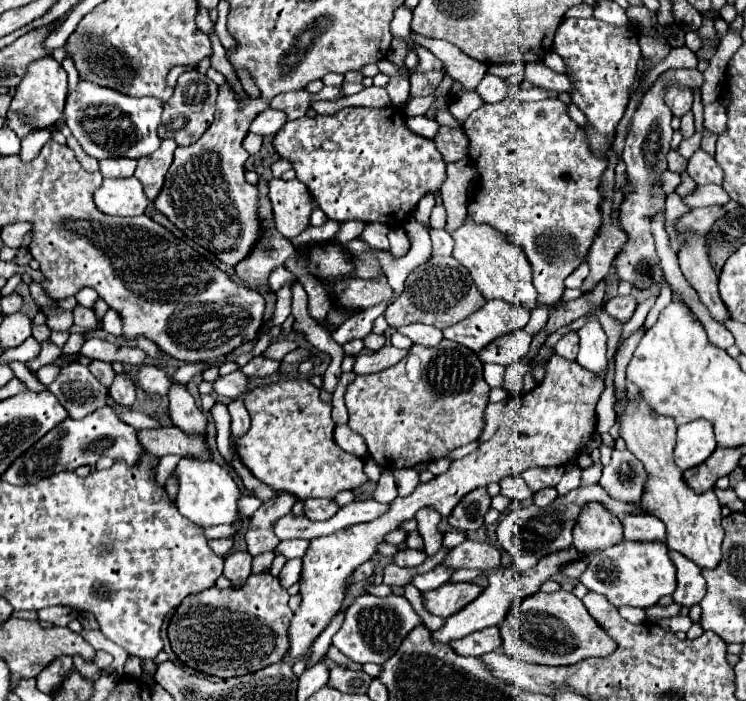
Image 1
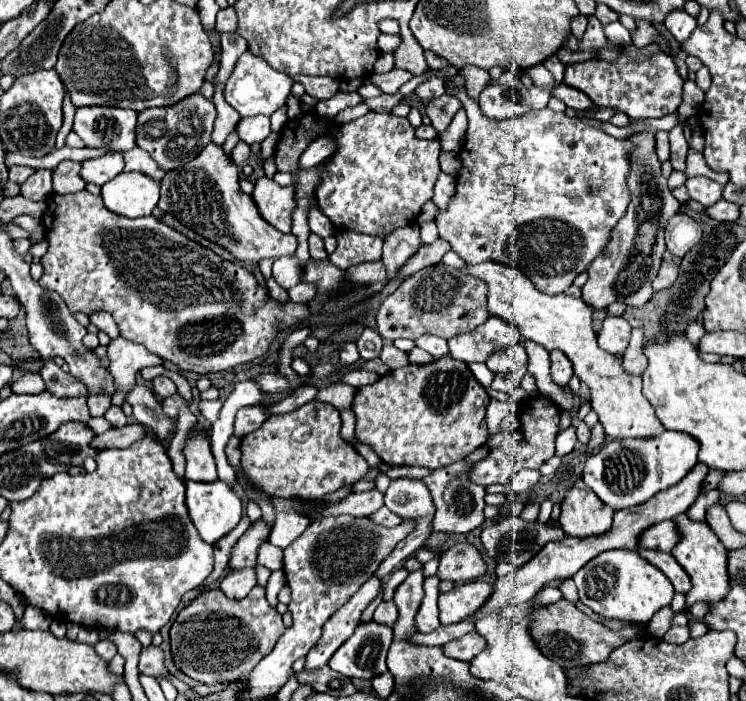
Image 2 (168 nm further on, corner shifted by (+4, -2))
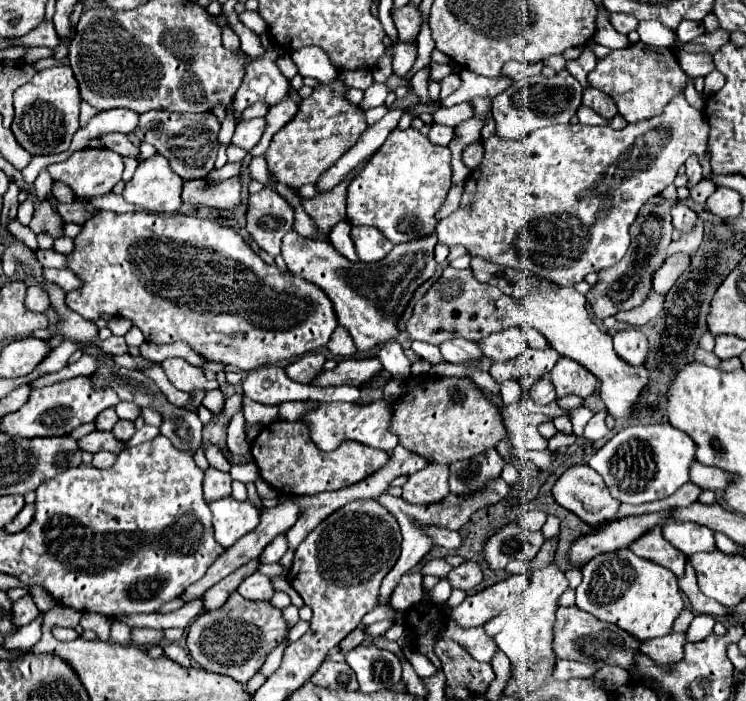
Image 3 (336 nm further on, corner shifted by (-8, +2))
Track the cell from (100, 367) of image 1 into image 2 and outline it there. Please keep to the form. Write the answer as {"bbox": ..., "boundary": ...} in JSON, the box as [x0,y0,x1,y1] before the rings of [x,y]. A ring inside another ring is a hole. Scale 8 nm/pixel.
{"bbox":[88,394,110,416],"boundary":[[[102,394],[88,396],[88,408],[90,408],[92,416],[104,416],[106,410],[110,408],[110,398],[102,396]]]}

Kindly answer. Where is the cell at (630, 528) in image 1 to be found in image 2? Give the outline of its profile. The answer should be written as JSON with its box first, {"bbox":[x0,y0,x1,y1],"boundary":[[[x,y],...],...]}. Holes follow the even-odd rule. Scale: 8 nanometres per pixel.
{"bbox":[638,520,680,552],"boundary":[[[664,520],[654,526],[650,526],[642,536],[638,546],[640,548],[650,548],[650,550],[660,550],[660,552],[672,552],[672,546],[680,542],[680,532],[676,530],[676,522]]]}

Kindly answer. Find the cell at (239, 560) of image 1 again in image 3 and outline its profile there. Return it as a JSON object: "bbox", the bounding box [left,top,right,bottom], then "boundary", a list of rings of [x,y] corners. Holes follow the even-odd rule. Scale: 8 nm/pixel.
{"bbox":[238,572,274,600],"boundary":[[[254,572],[238,586],[238,592],[248,600],[270,600],[274,594],[274,586],[268,576]]]}

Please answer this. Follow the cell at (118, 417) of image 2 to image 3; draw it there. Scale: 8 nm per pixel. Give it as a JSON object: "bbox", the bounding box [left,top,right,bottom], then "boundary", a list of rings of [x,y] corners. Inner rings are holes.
{"bbox":[112,420,136,440],"boundary":[[[118,420],[118,424],[112,428],[112,432],[120,440],[130,440],[134,436],[136,428],[134,428],[134,422],[130,422],[130,420]]]}

